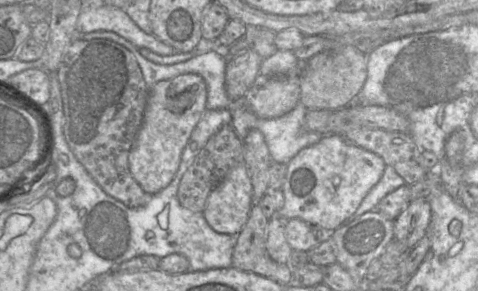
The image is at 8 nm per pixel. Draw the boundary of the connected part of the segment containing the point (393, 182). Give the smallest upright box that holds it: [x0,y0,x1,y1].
[341,165,406,226]

